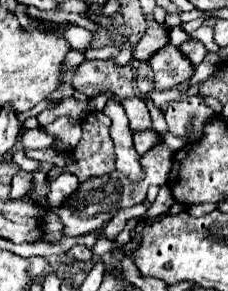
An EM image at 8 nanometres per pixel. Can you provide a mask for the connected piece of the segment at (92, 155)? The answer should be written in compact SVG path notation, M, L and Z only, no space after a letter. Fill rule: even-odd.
M92 112L82 122L82 140L68 154L66 168L52 168L48 176L58 176L60 172L76 174L80 182L90 176L108 174L114 170L114 144L110 142L110 120L102 112Z

